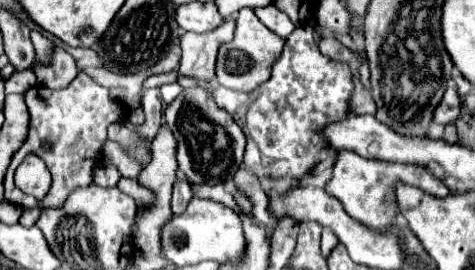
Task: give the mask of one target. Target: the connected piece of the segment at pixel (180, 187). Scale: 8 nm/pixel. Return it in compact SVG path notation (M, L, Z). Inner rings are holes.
M186 177L182 179L176 179L174 183L174 193L172 193L172 213L174 215L180 215L184 213L188 201L192 199L192 191L190 191L190 183Z

